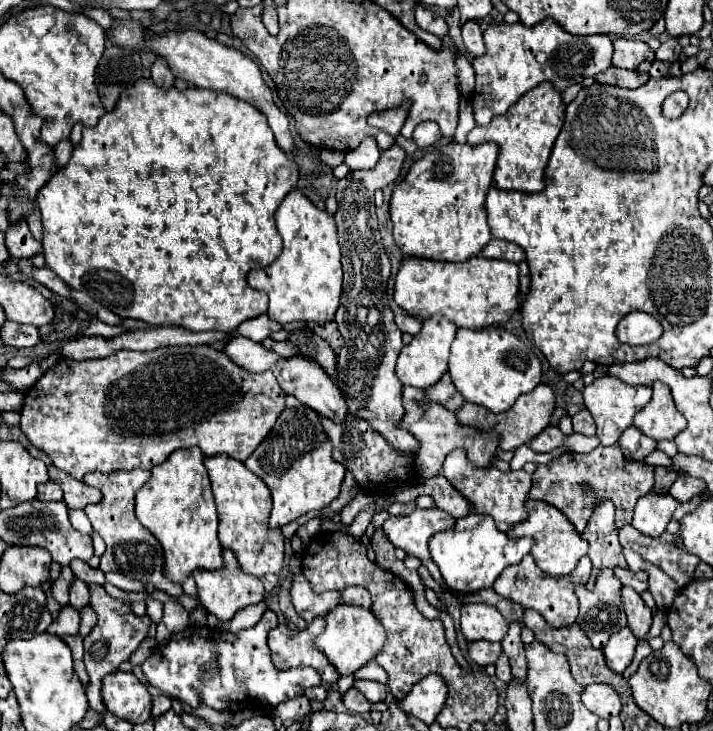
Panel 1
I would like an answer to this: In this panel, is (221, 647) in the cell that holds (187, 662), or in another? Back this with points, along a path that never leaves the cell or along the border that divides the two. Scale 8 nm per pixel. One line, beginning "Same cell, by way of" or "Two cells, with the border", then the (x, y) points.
Same cell, by way of (193, 652)

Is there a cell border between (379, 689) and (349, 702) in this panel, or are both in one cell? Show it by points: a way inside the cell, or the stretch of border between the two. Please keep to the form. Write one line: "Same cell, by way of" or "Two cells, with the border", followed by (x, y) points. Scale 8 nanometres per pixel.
Two cells, with the border (353, 687), (356, 688), (356, 690), (358, 690), (360, 694), (363, 694), (371, 703), (373, 703)

